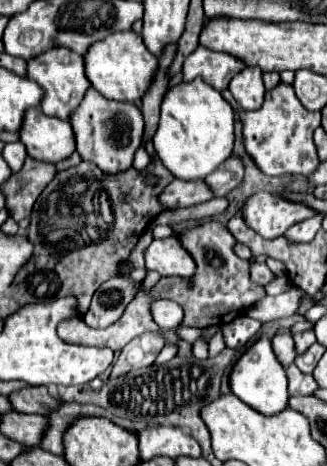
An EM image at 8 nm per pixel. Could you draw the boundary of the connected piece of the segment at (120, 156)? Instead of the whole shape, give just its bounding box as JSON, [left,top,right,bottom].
[69,87,143,175]

